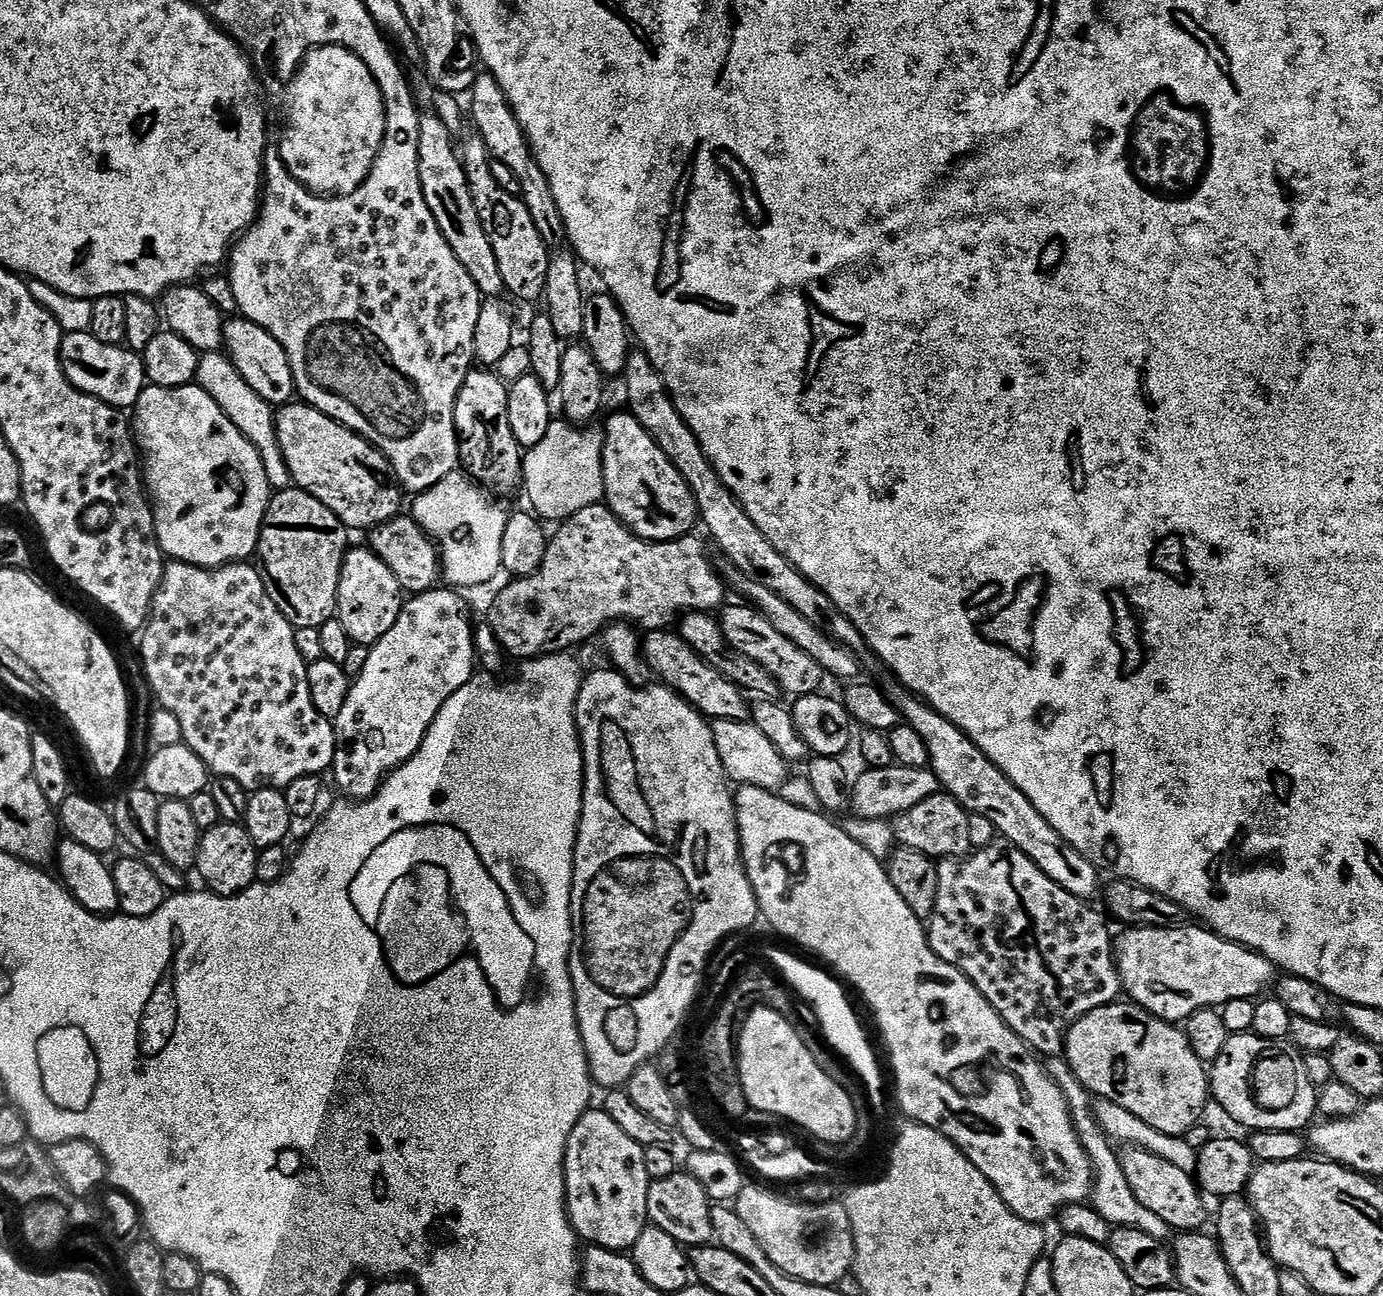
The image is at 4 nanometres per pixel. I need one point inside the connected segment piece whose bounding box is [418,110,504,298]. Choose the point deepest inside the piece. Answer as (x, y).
(444, 184)

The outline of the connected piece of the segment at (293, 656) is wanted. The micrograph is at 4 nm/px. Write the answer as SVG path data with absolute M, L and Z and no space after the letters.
M168 562L164 566L164 577L160 583L160 589L154 594L152 607L148 613L148 623L142 629L140 640L140 660L144 663L144 676L156 695L156 704L165 708L178 718L184 735L183 743L202 762L206 762L209 773L213 777L233 779L245 793L255 794L269 790L283 790L290 786L290 782L298 782L303 776L320 776L327 773L332 767L332 759L336 753L336 729L333 721L320 713L314 706L310 694L310 682L308 681L308 661L298 654L296 642L296 629L292 623L284 617L274 606L270 594L264 585L264 577L259 567L248 562L223 564L221 568L199 568L193 564Z

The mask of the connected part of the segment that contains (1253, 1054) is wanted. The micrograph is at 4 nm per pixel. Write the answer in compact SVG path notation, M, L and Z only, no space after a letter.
M1253 1031L1229 1035L1222 1054L1210 1068L1210 1092L1215 1103L1217 1100L1230 1119L1245 1124L1248 1130L1307 1129L1313 1123L1312 1115L1318 1112L1318 1089L1306 1074L1304 1056L1297 1052L1296 1045L1288 1040L1267 1040Z

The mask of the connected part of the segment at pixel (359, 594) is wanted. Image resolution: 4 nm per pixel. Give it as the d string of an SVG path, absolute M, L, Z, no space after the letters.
M349 547L344 553L344 565L338 578L338 594L336 595L336 616L342 622L349 640L356 646L377 644L398 622L400 609L404 607L405 597L402 595L400 579L373 554L371 547Z

